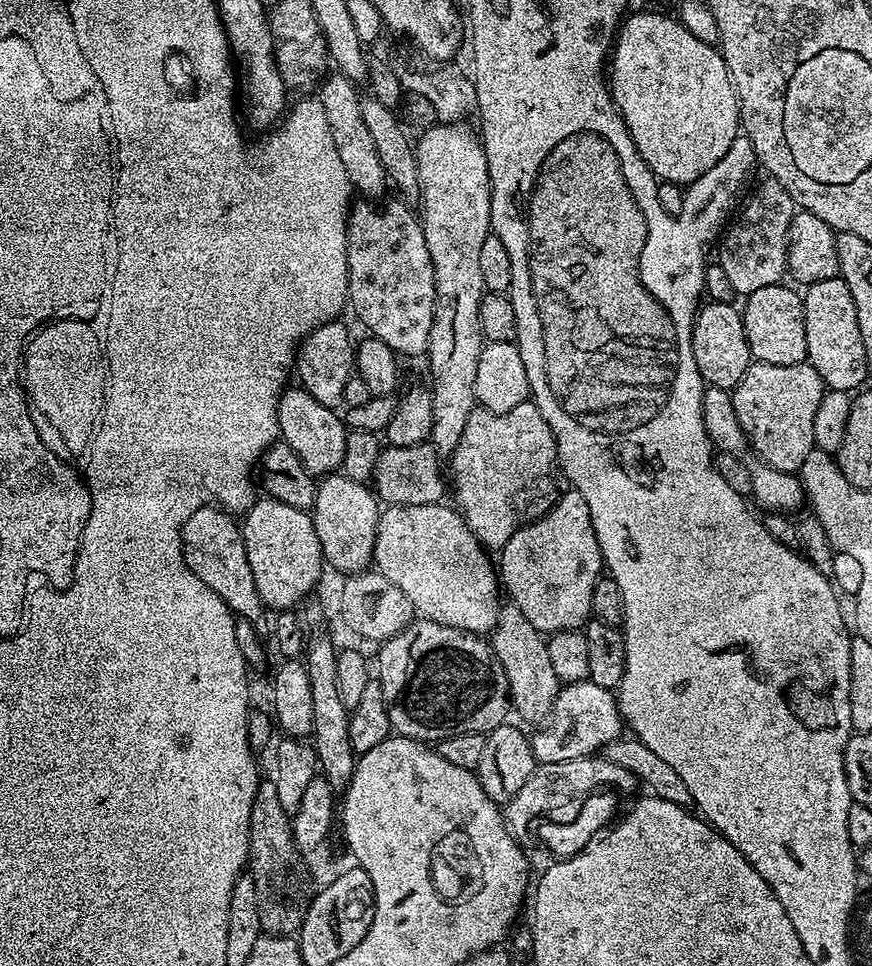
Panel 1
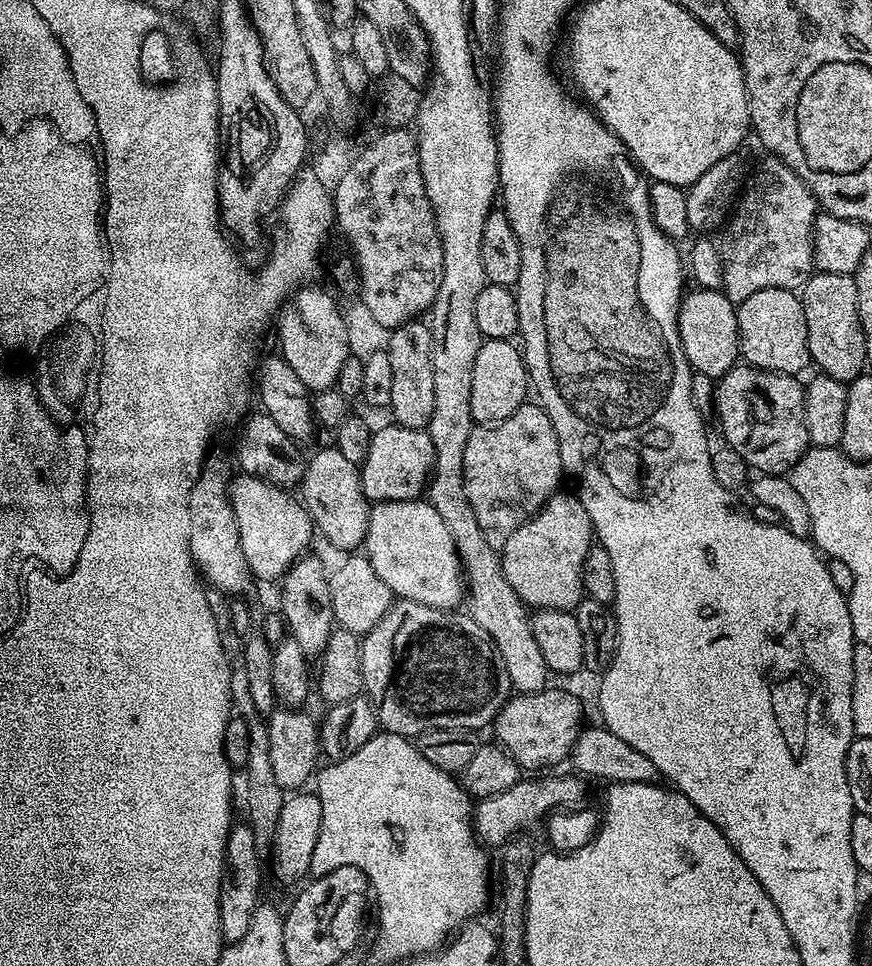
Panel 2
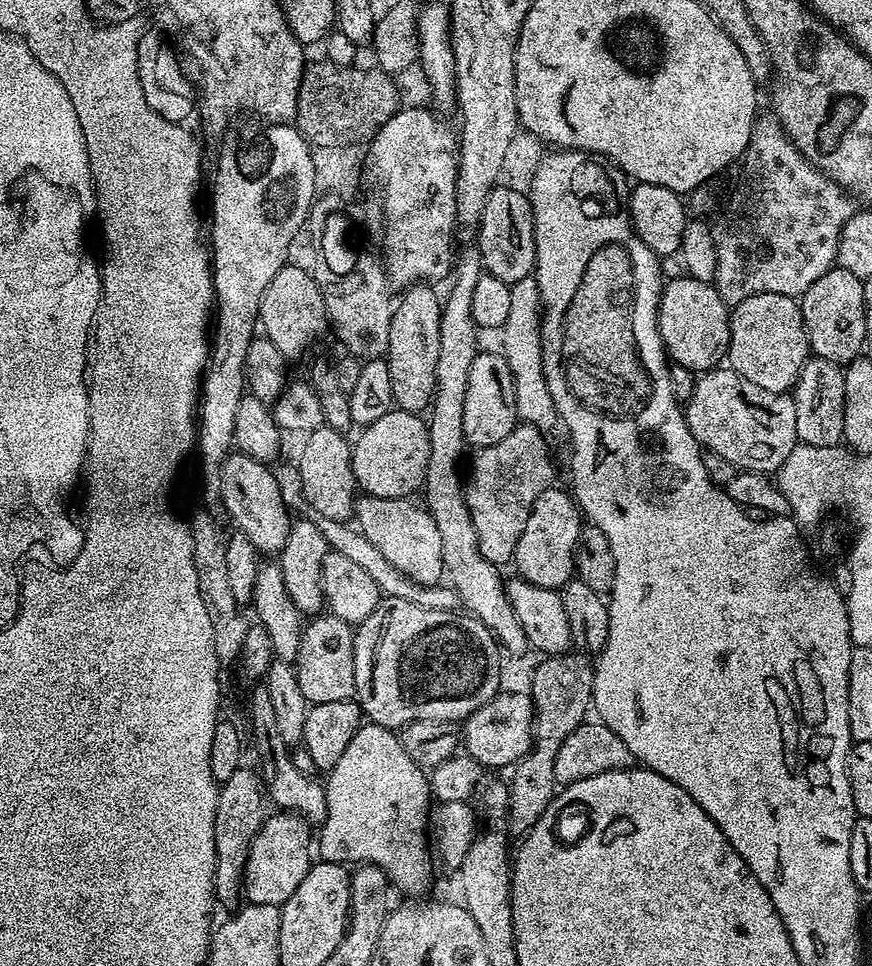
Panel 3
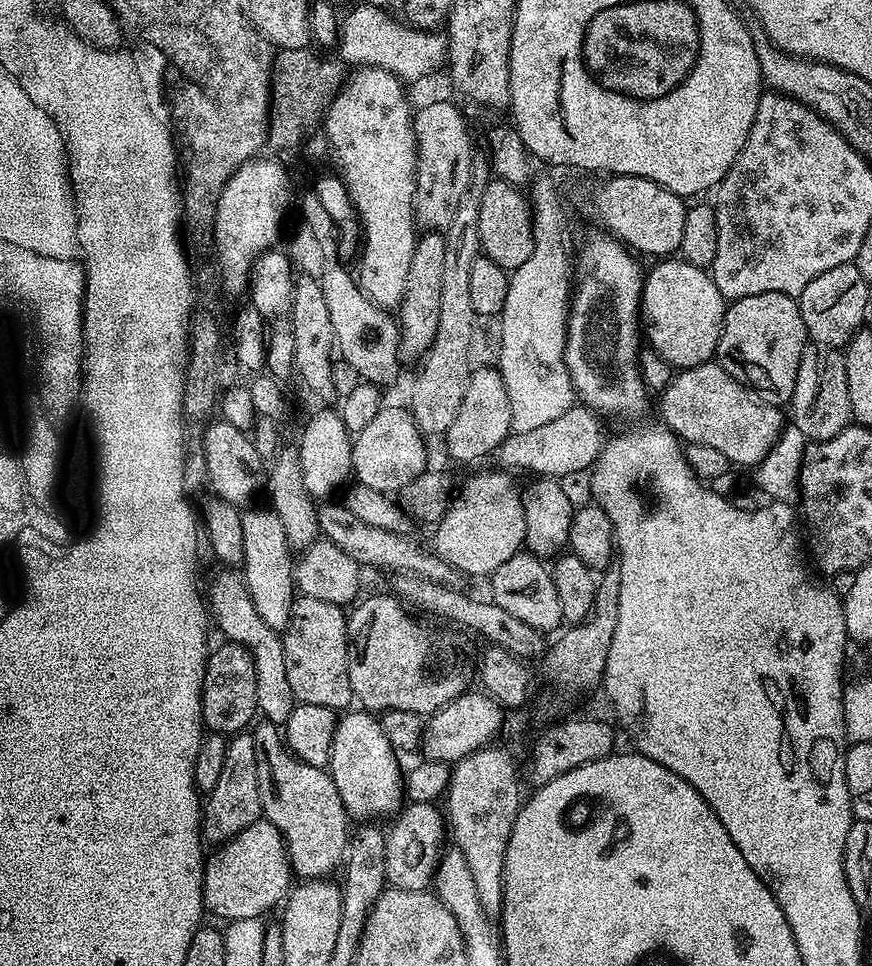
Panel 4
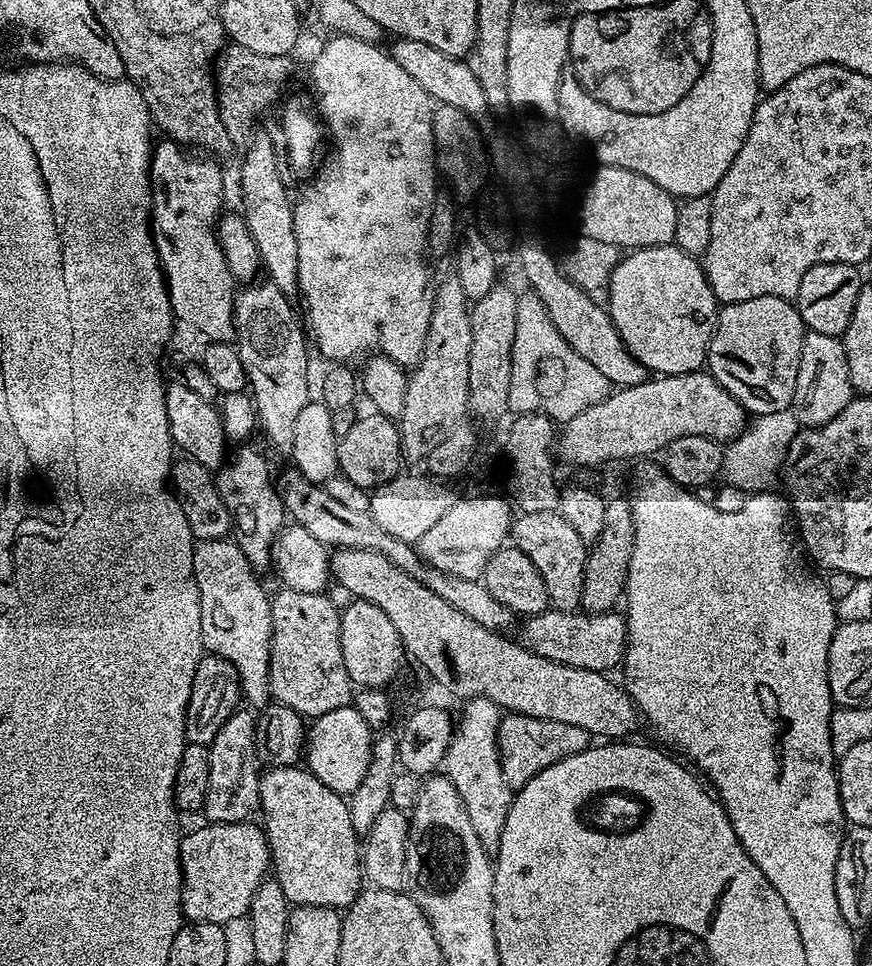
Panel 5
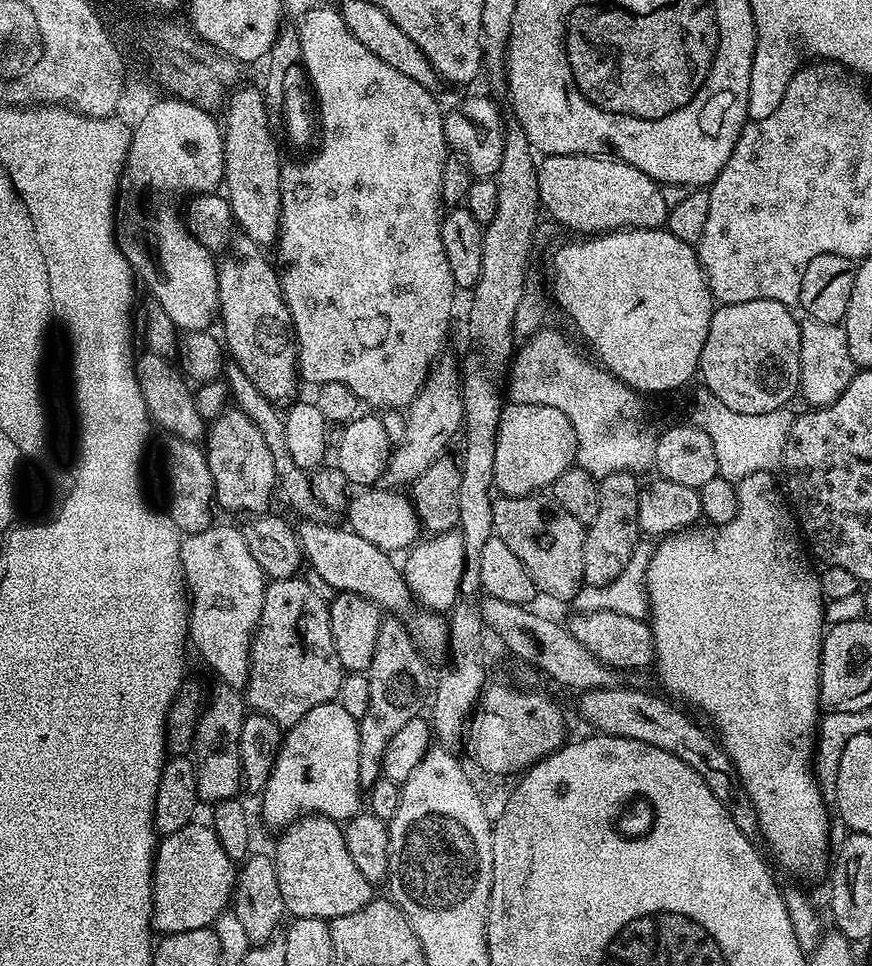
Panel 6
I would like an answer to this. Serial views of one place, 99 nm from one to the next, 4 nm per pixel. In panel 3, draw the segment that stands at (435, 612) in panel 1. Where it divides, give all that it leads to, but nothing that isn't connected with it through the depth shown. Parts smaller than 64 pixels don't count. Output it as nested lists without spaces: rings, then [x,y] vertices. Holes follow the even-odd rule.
[[[361,495],[354,505],[354,524],[406,578],[424,585],[439,585],[440,576],[445,575],[442,534],[438,534],[438,526],[434,526],[434,518],[427,507],[412,503],[416,502],[408,498],[395,500]]]

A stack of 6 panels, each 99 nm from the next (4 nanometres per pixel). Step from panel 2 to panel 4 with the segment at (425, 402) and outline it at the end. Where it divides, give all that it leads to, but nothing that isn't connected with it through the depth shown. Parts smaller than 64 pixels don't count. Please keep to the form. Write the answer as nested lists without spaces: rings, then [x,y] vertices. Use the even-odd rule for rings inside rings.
[[[430,230],[417,239],[406,278],[406,290],[396,312],[400,331],[400,351],[407,359],[410,357],[416,360],[423,357],[434,340],[434,334],[437,333],[444,257],[445,240],[441,233]]]

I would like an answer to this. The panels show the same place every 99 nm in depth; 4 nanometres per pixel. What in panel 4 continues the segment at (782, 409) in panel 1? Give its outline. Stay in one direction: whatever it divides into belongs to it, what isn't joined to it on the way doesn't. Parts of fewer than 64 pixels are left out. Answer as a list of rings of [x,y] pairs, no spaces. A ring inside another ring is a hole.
[[[718,362],[699,364],[693,368],[677,371],[659,393],[658,398],[660,398],[661,416],[659,419],[663,427],[669,428],[685,445],[701,444],[726,454],[729,465],[732,466],[736,464],[756,466],[764,460],[768,451],[775,446],[776,439],[786,424],[785,413],[783,416],[780,413],[783,411],[777,405],[766,402],[757,392],[753,392],[751,388],[726,374],[726,370]]]

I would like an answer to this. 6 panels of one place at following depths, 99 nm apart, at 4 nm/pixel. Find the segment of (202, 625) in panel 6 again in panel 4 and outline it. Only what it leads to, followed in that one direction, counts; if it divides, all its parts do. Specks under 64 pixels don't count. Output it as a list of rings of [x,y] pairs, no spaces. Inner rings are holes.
[[[220,570],[216,577],[212,580],[212,589],[207,589],[206,600],[210,605],[210,616],[220,627],[220,632],[224,635],[225,641],[242,644],[247,648],[250,655],[254,658],[254,670],[256,671],[256,694],[258,698],[258,712],[263,719],[270,721],[271,724],[283,726],[290,718],[294,707],[292,691],[290,690],[290,682],[286,679],[286,654],[284,653],[284,642],[281,633],[275,632],[270,626],[266,626],[266,622],[262,622],[262,618],[258,618],[258,610],[254,610],[254,602],[250,600],[250,594],[244,585],[243,575],[234,573],[232,570]]]

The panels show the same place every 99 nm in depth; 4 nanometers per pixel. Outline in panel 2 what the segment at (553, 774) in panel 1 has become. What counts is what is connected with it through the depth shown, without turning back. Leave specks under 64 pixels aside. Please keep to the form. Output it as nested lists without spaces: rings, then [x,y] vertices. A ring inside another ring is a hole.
[[[567,774],[568,776],[548,776],[545,780],[536,780],[540,778],[522,778],[510,790],[502,790],[502,794],[487,796],[479,801],[474,808],[474,831],[485,845],[493,844],[499,846],[505,844],[507,840],[513,839],[523,830],[527,824],[532,824],[536,819],[547,817],[557,810],[572,810],[577,807],[576,799],[584,792],[585,781],[579,775]]]

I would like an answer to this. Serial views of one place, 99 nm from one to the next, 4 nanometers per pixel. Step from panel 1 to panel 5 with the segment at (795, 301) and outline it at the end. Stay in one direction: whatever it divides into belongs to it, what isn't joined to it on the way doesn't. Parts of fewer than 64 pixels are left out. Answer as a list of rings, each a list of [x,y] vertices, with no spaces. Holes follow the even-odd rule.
[[[763,296],[723,305],[719,309],[716,329],[712,332],[708,347],[707,371],[744,407],[745,413],[753,417],[774,414],[775,411],[787,409],[794,398],[805,335],[804,323],[793,301]]]

